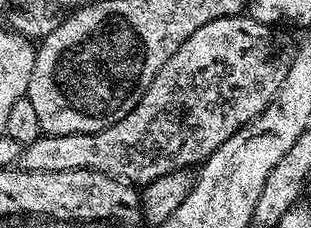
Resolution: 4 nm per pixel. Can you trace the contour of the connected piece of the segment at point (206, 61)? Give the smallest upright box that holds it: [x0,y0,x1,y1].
[18,16,294,184]

